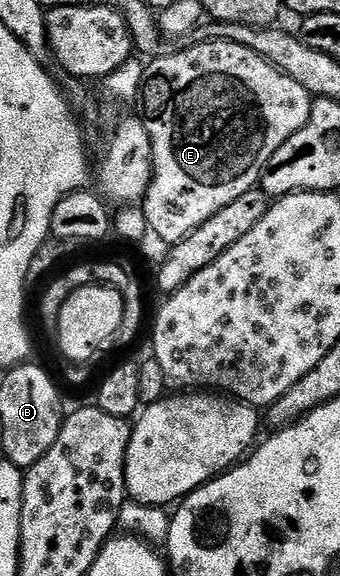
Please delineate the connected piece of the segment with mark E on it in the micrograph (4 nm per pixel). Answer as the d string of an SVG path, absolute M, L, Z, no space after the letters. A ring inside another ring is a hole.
M227 40L194 42L191 48L182 48L179 52L168 52L155 55L145 65L142 73L142 91L140 93L142 112L140 111L140 116L146 125L150 139L152 175L148 190L140 201L140 207L146 219L147 229L153 235L155 232L166 243L166 246L173 246L179 244L184 238L188 238L188 234L192 234L192 230L196 230L196 226L204 226L204 222L208 222L208 218L212 218L212 214L216 214L216 210L224 210L224 206L228 206L228 202L236 202L236 198L240 198L240 194L244 194L261 181L262 172L268 166L272 154L276 154L276 150L280 150L280 146L284 146L284 142L288 142L288 138L292 138L292 134L296 134L308 122L312 97L308 90L304 90L304 86L300 86L300 82L296 82L296 78L288 78L288 74L280 71L275 64L269 64L267 60L260 58L260 54L256 54L252 50L248 50L248 46L240 46L236 42Z

